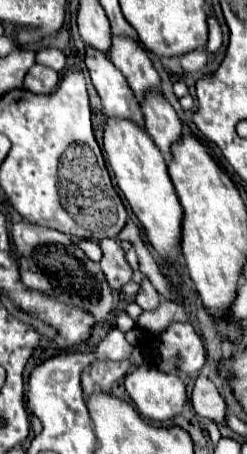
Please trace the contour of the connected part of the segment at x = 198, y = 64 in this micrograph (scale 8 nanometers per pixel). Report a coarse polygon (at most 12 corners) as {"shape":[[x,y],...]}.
{"shape":[[205,50],[181,56],[185,72],[199,72],[207,64]]}

